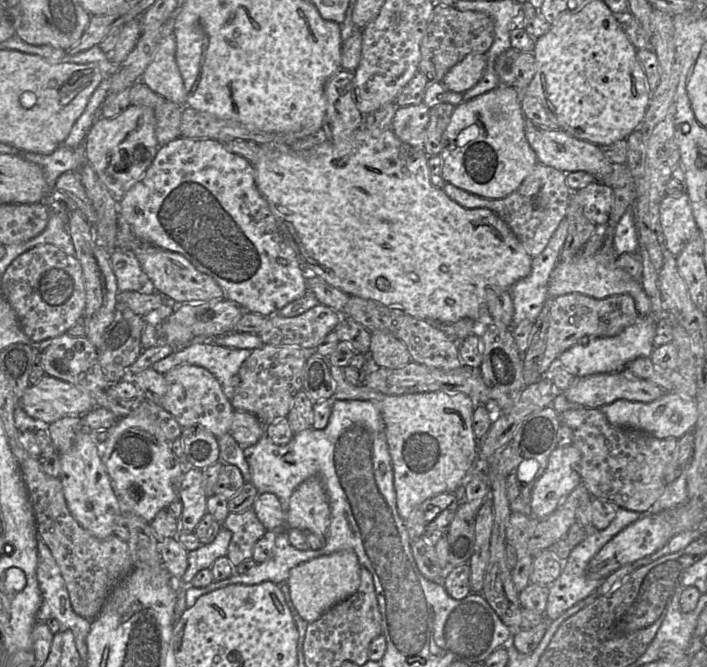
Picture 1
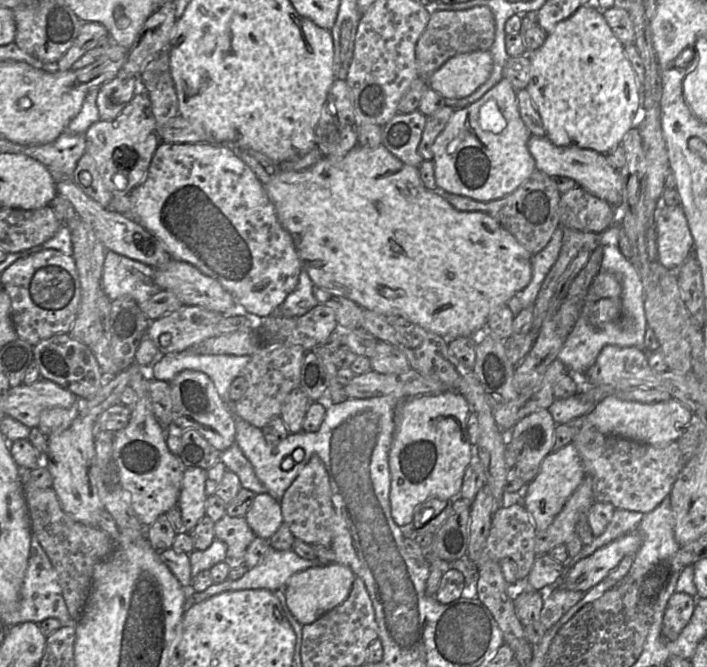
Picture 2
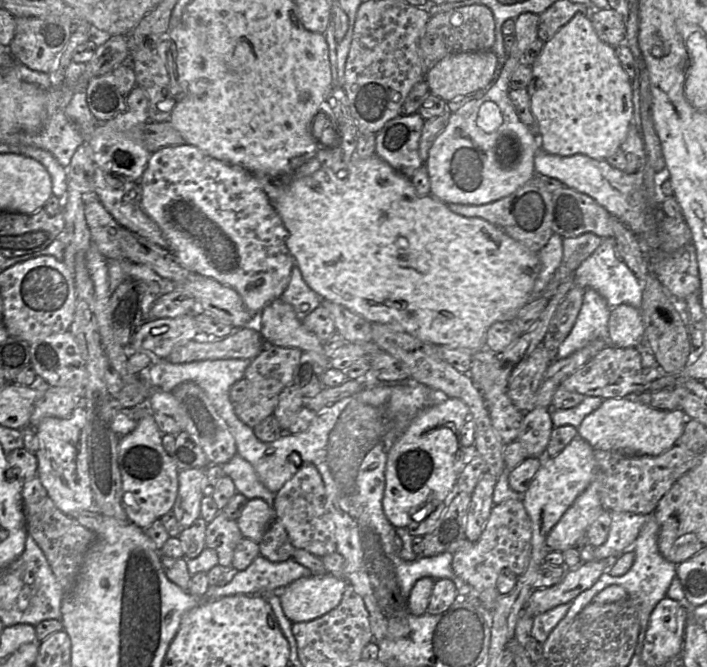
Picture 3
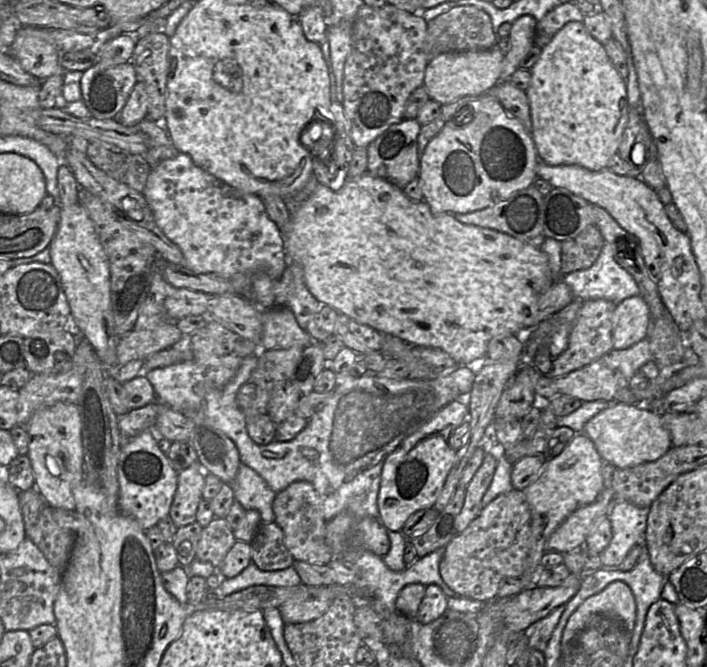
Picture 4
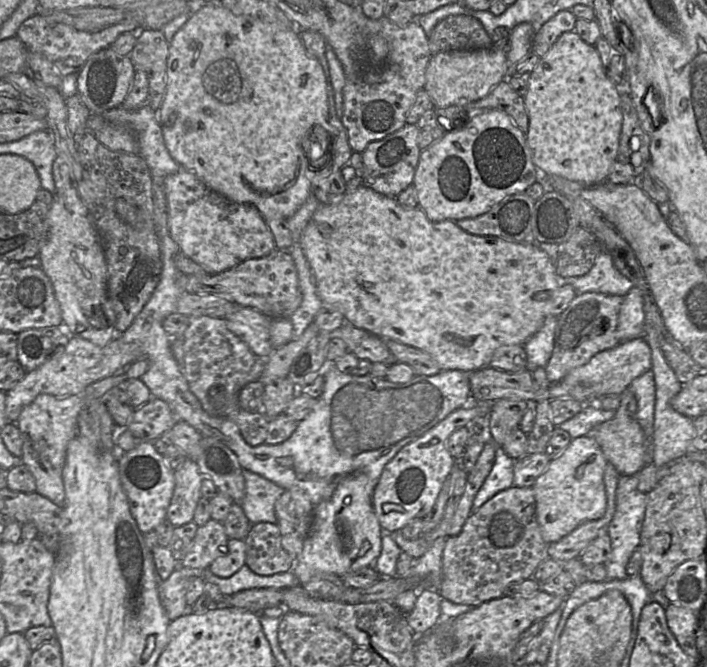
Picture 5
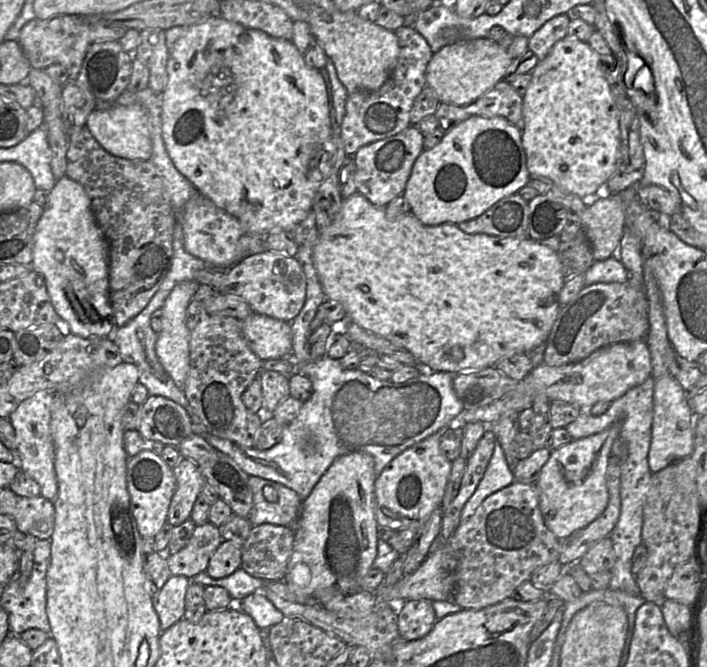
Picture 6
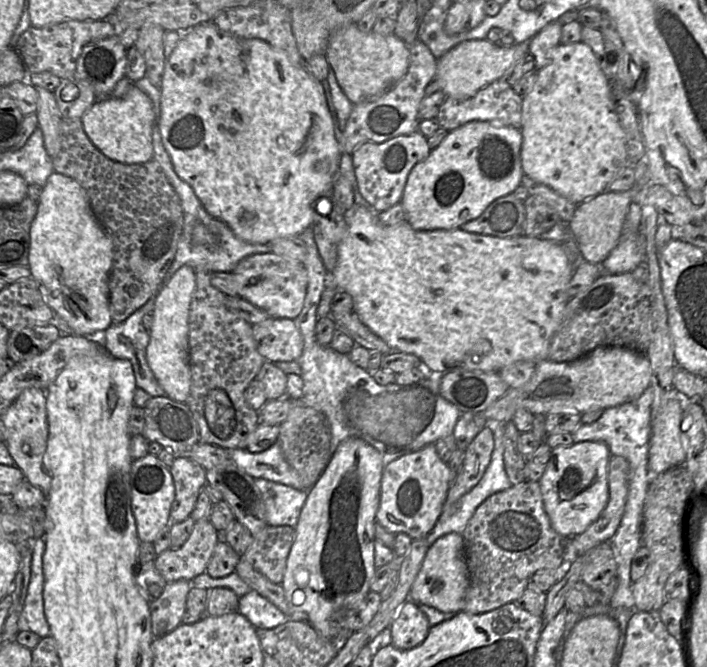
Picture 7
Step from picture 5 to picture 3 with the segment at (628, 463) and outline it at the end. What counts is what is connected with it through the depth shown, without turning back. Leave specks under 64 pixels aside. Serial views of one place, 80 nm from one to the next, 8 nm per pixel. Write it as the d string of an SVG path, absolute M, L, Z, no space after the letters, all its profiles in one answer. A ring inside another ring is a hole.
M631 398L603 399L601 406L584 418L577 434L594 449L619 452L627 456L658 456L678 443L687 422L685 412L679 408L672 411L658 410Z

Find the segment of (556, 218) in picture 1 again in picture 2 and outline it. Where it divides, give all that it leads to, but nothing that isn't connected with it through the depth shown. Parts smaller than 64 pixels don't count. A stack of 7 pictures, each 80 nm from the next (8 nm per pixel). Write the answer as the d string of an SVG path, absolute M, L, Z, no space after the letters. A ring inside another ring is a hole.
M537 169L516 190L497 200L481 202L440 188L434 192L458 211L479 211L490 215L532 255L547 246L554 231L560 226L559 202L562 194L551 176Z

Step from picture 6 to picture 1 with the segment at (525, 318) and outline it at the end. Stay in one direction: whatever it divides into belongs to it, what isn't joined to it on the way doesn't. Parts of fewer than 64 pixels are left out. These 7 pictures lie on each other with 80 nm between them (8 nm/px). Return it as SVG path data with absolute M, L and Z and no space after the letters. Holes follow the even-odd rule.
M362 126L354 131L350 136L345 138L344 140L340 140L339 142L333 142L331 140L325 140L324 142L312 147L311 149L298 151L298 152L274 152L274 150L266 150L266 155L262 156L254 166L255 171L255 181L260 191L261 195L266 199L270 210L274 214L276 220L281 225L281 227L286 232L289 240L291 241L295 251L297 253L298 259L300 261L301 266L303 267L306 273L316 275L323 280L325 280L329 285L341 290L349 296L356 296L363 299L369 299L376 302L379 302L385 306L390 306L394 308L401 308L405 312L407 312L410 316L426 320L434 323L453 323L463 318L471 318L477 322L479 322L481 317L481 311L485 307L486 304L486 289L490 286L498 286L502 289L511 289L511 287L520 279L526 277L530 271L532 266L532 257L525 251L521 242L517 239L517 237L513 234L511 229L507 226L507 224L494 212L486 208L475 208L475 209L466 209L460 206L458 203L451 200L443 191L442 188L437 188L432 185L430 181L430 172L428 166L428 155L425 153L423 149L417 149L412 147L411 145L402 142L393 132L392 129L387 129L385 131L381 130L367 130Z

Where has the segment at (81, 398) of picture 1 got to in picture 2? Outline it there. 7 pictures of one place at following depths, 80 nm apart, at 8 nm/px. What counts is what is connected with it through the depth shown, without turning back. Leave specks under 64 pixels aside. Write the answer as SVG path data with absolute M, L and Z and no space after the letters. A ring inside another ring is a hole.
M40 379L31 384L11 387L4 396L4 413L28 426L29 428L37 427L41 413L52 407L70 407L79 398L72 392L64 389L55 382L47 379Z

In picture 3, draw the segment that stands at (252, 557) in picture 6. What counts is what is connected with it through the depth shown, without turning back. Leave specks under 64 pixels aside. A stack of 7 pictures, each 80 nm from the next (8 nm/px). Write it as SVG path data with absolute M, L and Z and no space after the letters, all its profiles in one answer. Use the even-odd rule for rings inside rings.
M274 519L259 544L260 556L271 562L283 562L293 558L295 548L291 544L283 524Z

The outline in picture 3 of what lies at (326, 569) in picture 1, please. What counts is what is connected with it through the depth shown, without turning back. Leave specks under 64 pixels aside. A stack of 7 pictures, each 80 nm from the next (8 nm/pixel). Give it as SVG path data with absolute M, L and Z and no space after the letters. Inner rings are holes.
M331 574L299 578L280 591L283 612L292 623L319 618L339 605L346 585L347 582L344 578L338 578Z

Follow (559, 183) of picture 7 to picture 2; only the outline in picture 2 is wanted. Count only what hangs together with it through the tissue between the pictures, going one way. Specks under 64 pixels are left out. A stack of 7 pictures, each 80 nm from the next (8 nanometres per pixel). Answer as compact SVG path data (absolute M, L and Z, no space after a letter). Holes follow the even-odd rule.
M596 5L580 7L556 25L540 48L527 54L531 62L531 79L526 90L542 119L545 136L554 145L577 146L607 154L622 144L640 117L641 89L625 55L624 45L613 34L602 10Z

